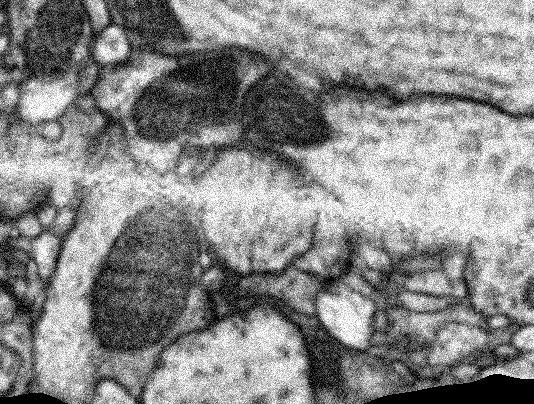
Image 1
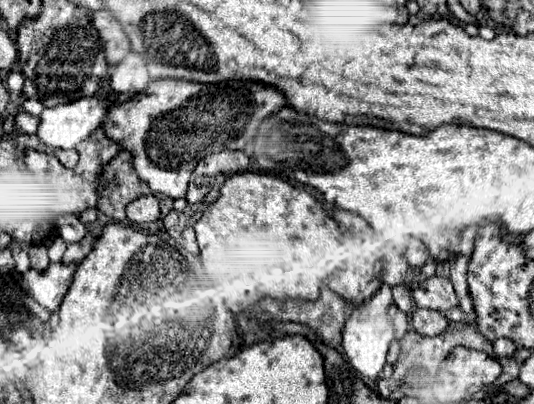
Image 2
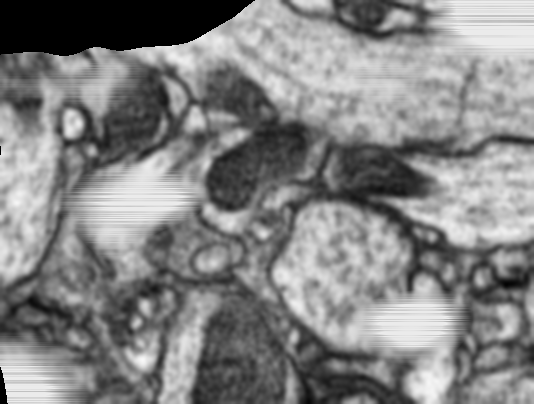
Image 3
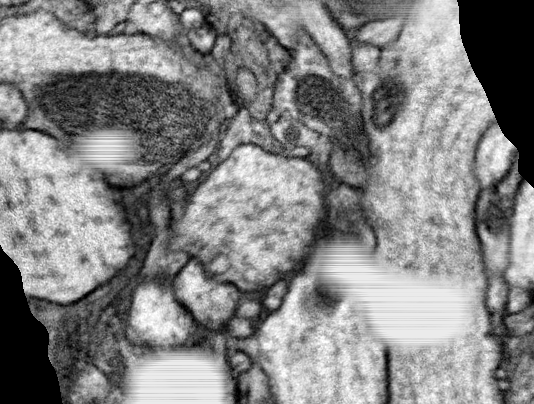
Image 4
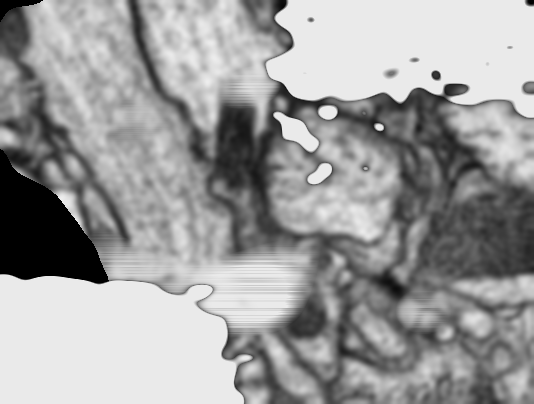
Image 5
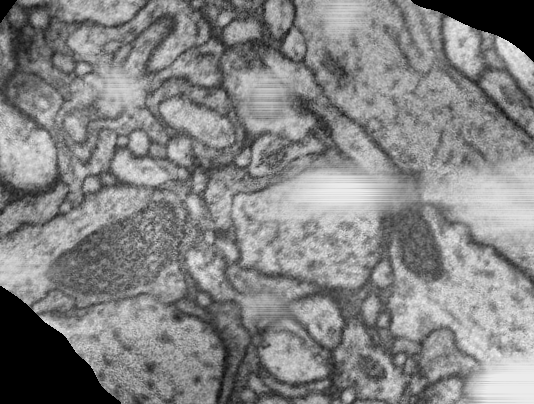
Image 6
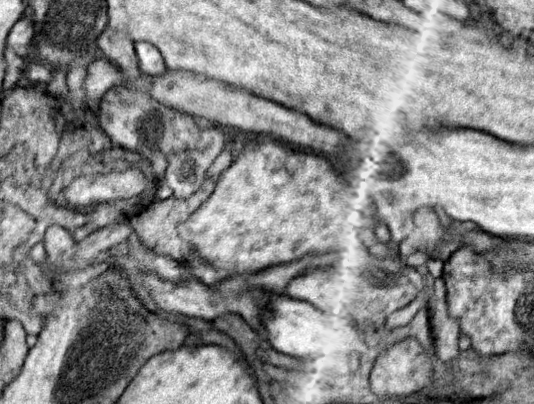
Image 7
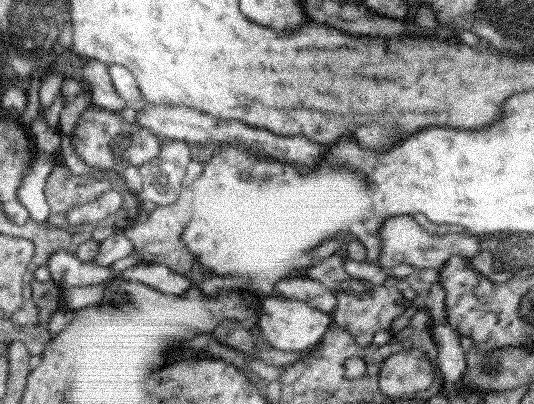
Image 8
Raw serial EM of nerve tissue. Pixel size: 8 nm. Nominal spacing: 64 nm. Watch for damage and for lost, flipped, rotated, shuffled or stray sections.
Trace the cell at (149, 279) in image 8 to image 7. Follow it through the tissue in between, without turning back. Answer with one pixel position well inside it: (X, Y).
(168, 269)

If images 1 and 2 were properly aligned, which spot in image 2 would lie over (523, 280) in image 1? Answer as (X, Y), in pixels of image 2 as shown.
(523, 284)

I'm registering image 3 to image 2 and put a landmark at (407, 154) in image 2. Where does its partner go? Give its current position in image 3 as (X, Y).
(465, 172)

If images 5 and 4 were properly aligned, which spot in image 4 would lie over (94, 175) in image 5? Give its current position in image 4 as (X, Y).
(480, 287)

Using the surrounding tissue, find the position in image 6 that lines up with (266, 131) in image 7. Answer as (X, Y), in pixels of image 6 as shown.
(356, 159)

